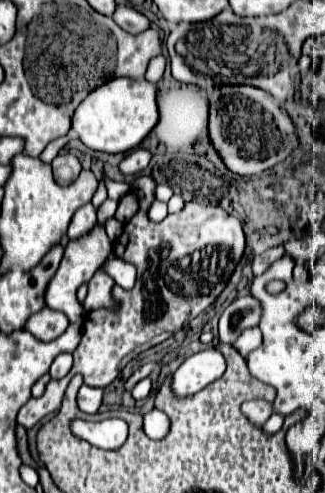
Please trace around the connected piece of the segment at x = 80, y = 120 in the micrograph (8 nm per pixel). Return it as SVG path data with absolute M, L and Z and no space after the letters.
M114 78L100 86L78 106L74 112L72 128L78 138L90 150L120 154L140 146L140 142L152 132L158 124L158 104L156 104L156 84L148 80L132 80L132 78Z

